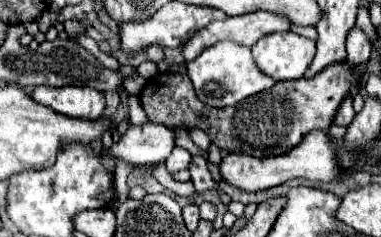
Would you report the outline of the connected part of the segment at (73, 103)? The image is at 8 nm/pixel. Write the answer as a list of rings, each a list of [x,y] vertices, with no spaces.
[[[37,86],[31,98],[35,102],[45,104],[45,106],[53,108],[55,112],[71,116],[71,118],[97,120],[97,118],[101,118],[103,108],[105,108],[105,96],[103,96],[103,92],[97,92],[95,88]]]

